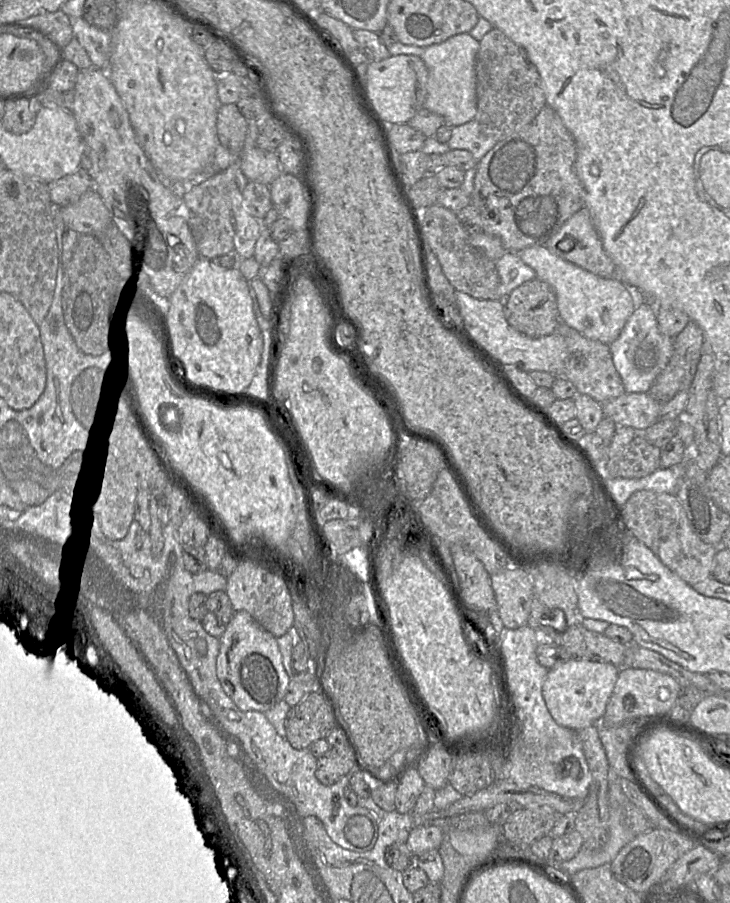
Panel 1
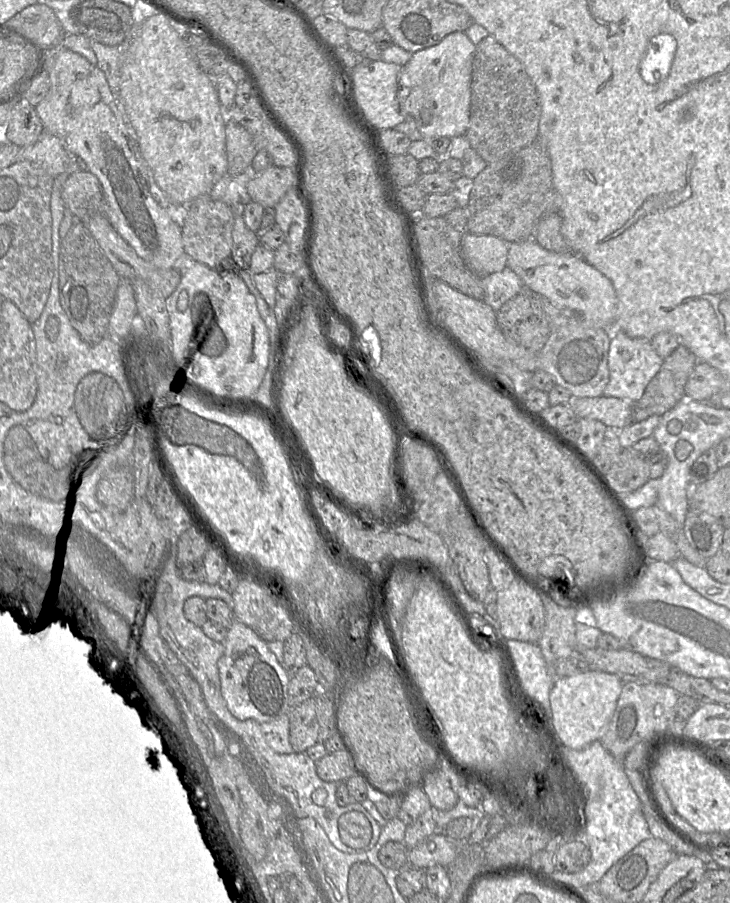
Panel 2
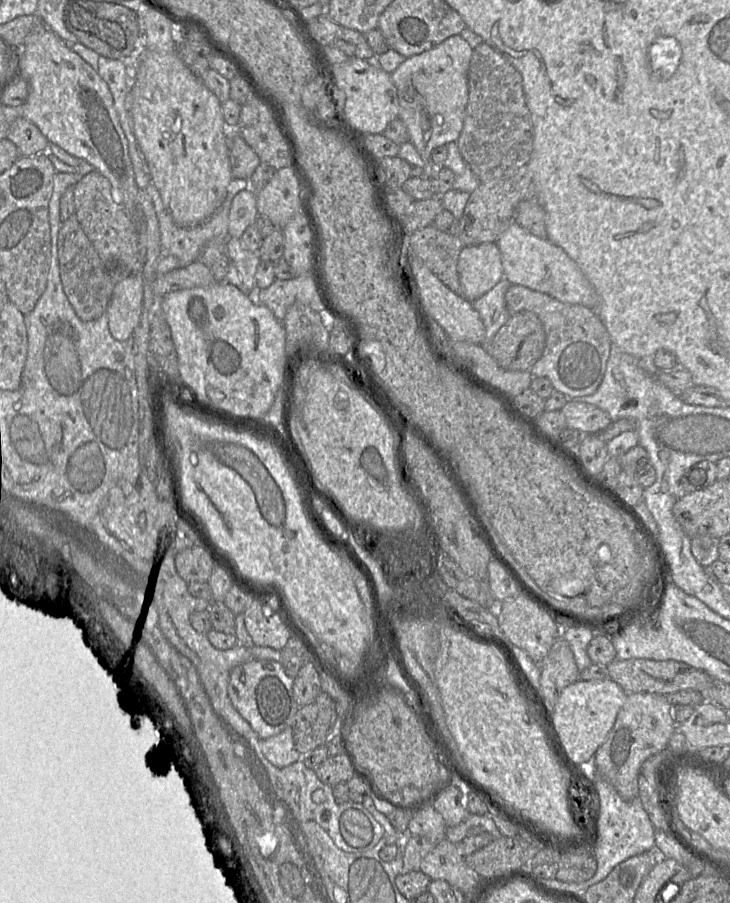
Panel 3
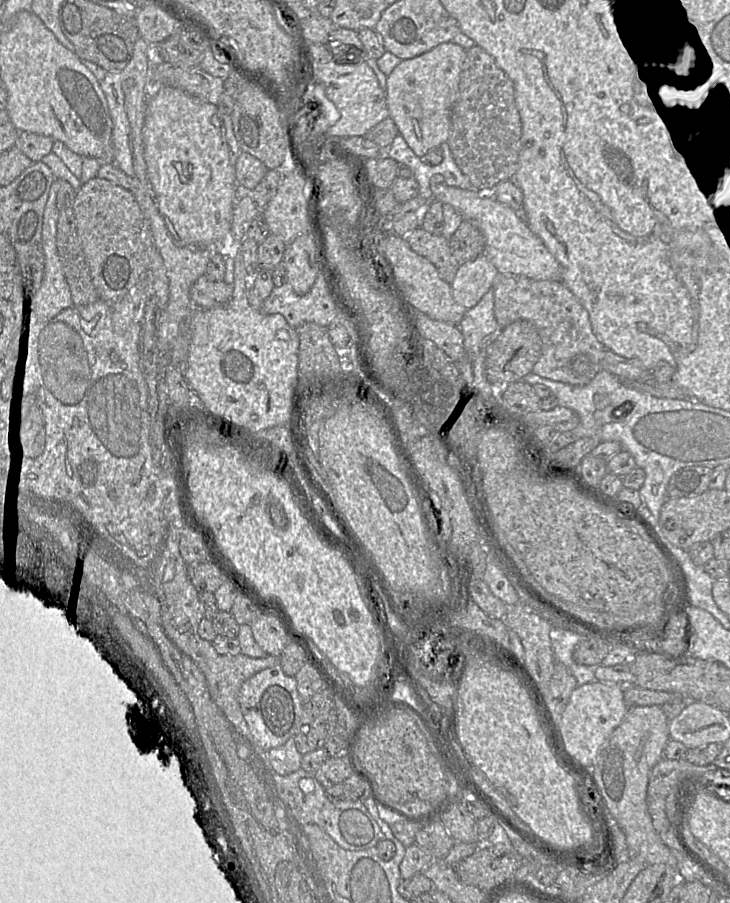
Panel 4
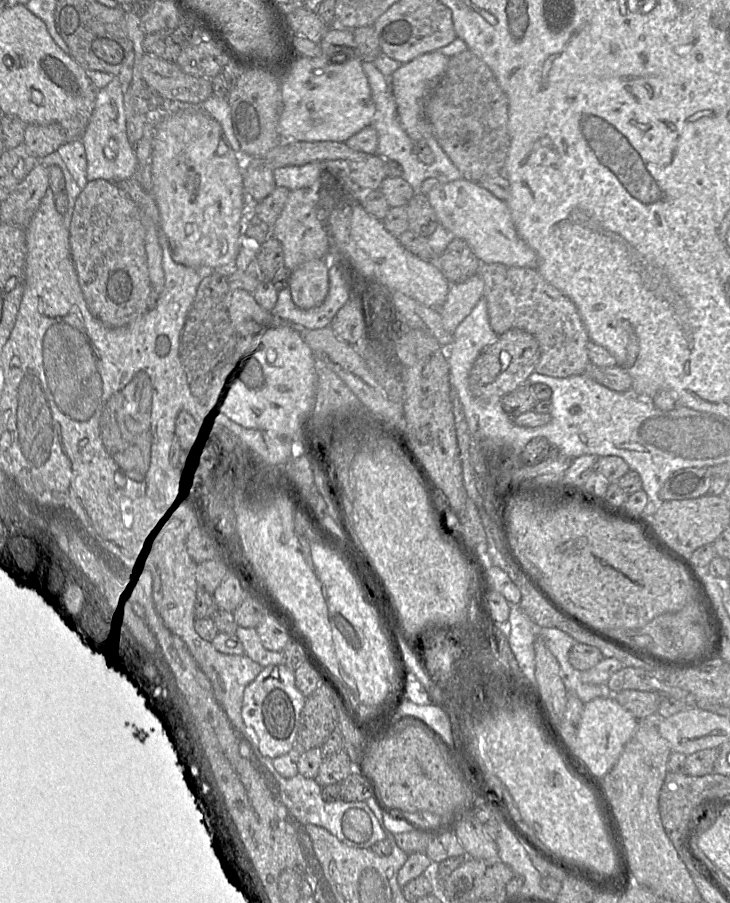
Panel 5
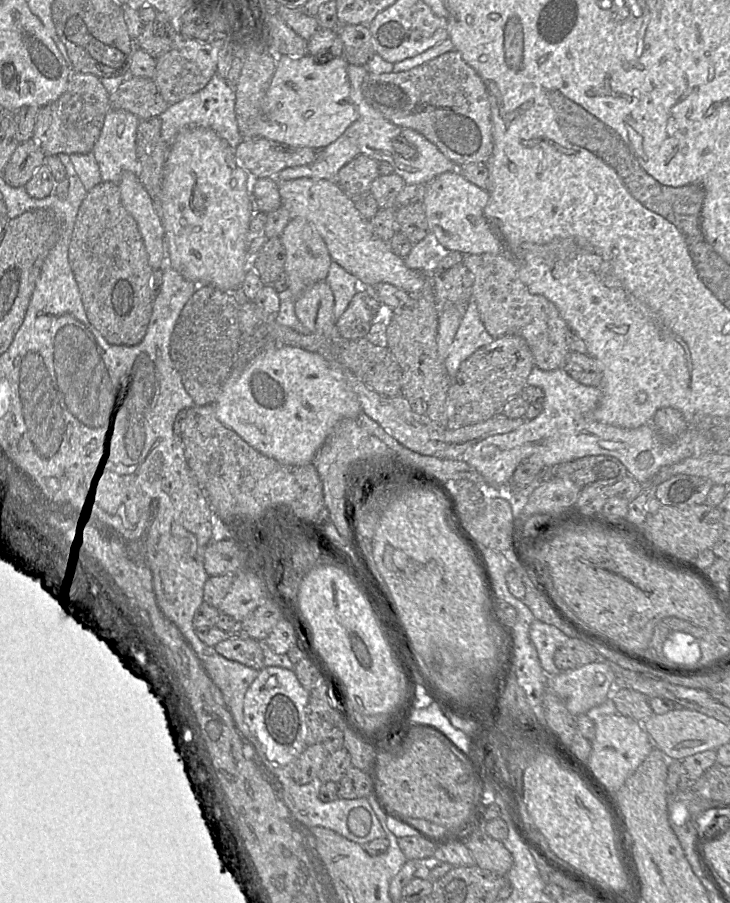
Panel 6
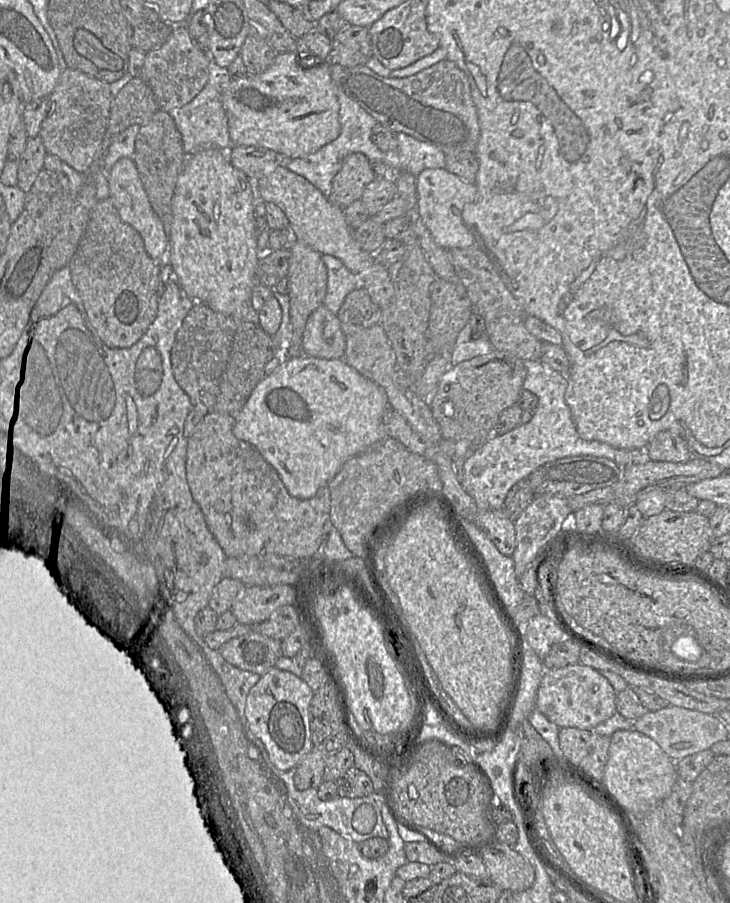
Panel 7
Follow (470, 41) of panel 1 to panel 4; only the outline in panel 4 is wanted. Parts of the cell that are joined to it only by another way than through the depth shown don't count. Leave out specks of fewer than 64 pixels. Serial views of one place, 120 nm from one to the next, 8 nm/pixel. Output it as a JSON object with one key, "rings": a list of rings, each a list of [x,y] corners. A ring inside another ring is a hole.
{"rings":[[[452,41],[401,62],[387,76],[386,102],[394,120],[414,153],[422,158],[431,149],[447,142],[451,128],[451,112],[457,100],[458,86],[466,50]]]}

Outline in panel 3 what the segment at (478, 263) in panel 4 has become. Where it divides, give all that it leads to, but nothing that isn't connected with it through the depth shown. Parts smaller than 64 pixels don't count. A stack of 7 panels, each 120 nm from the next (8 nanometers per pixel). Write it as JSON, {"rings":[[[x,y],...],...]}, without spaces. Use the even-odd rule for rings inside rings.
{"rings":[[[495,242],[464,246],[457,271],[463,297],[473,302],[491,290],[504,276],[501,253]]]}

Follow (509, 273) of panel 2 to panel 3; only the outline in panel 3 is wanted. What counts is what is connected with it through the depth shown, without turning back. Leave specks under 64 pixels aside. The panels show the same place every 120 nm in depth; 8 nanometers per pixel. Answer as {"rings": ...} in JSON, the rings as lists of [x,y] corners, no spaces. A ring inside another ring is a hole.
{"rings":[[[503,277],[486,294],[471,302],[485,327],[485,340],[482,344],[485,347],[510,317],[505,303],[505,294],[510,286],[511,283]]]}

